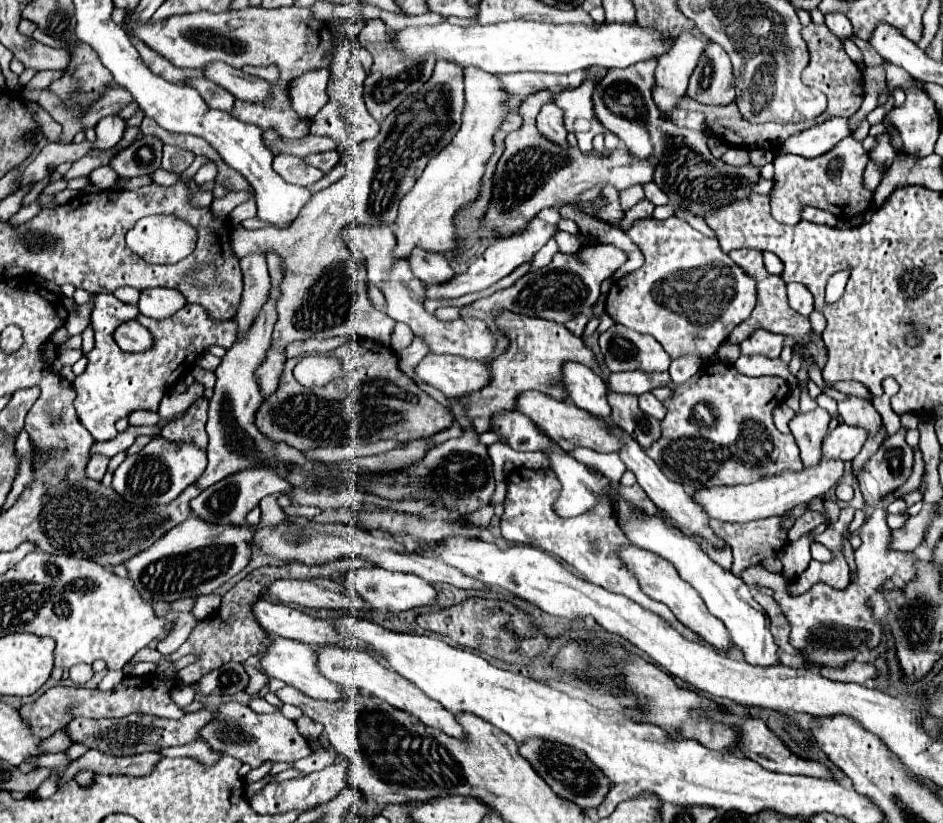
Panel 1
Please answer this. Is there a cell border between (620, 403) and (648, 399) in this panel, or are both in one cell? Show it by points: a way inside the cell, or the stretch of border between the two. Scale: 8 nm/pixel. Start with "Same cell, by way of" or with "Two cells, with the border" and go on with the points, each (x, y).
Two cells, with the border (637, 397), (638, 406), (646, 414), (649, 414), (651, 417), (654, 417), (655, 419), (661, 421)

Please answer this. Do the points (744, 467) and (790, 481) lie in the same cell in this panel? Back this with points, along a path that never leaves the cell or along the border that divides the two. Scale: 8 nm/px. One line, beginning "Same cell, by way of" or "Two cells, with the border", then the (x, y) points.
Two cells, with the border (690, 494), (693, 491), (704, 488), (751, 484), (759, 479), (781, 474), (786, 470), (800, 471), (805, 467)

